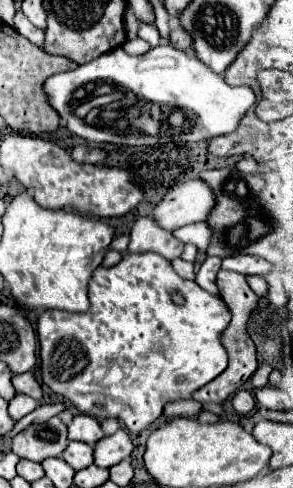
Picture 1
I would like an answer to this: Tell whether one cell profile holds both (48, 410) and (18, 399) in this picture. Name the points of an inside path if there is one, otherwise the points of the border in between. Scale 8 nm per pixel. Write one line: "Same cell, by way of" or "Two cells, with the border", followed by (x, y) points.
Two cells, with the border (14, 421), (23, 419), (23, 416), (26, 416), (27, 414), (29, 414), (29, 412), (32, 412), (40, 403)

